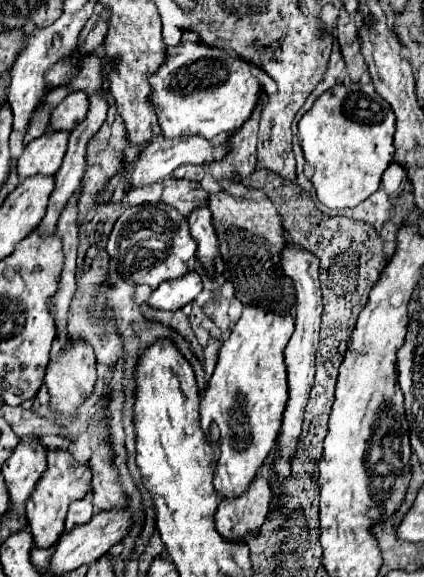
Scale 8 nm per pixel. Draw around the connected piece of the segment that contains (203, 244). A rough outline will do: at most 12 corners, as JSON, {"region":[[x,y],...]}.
{"region":[[196,208],[190,232],[198,242],[196,258],[212,270],[218,258],[218,240],[212,214]]}

